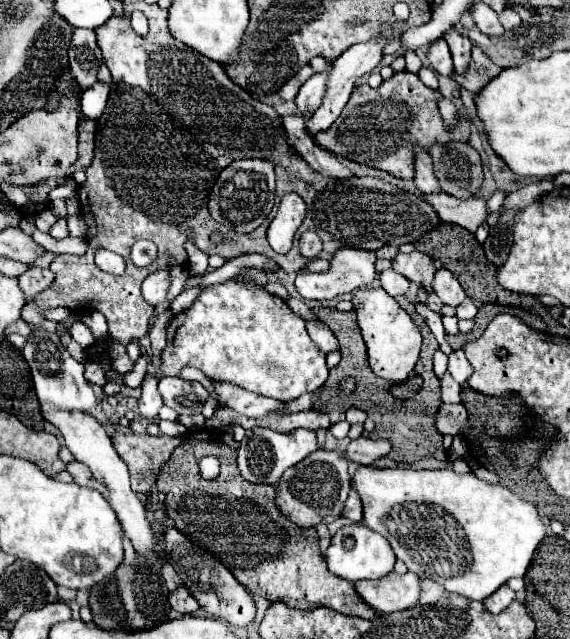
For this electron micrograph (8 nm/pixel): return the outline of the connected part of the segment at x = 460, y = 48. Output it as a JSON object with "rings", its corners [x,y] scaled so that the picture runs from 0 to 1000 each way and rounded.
{"rings":[[[791,44],[788,53],[781,53],[777,59],[788,69],[788,78],[795,85],[798,116],[816,116],[819,113],[819,103],[823,103],[823,85],[826,85],[826,66],[823,66],[823,59],[805,56],[798,50],[798,44]]]}

